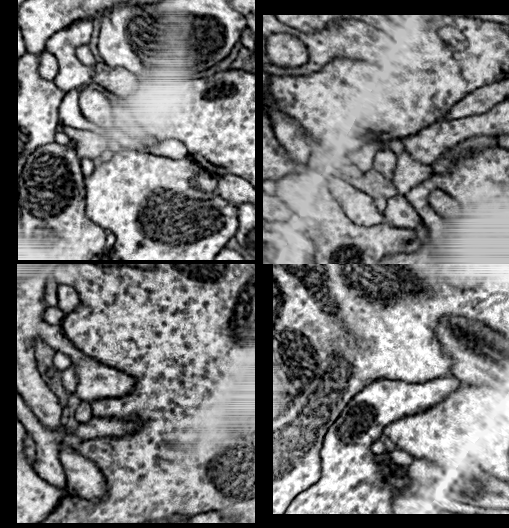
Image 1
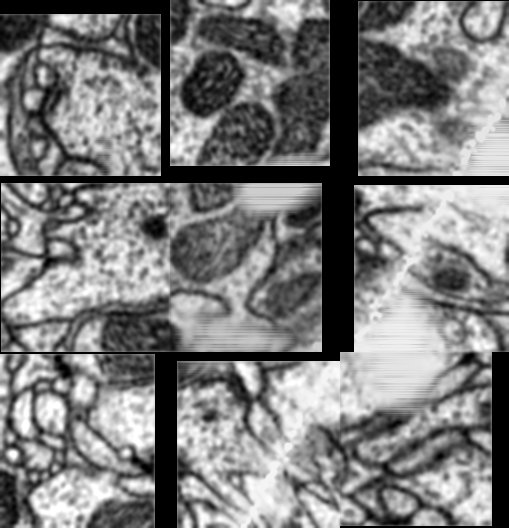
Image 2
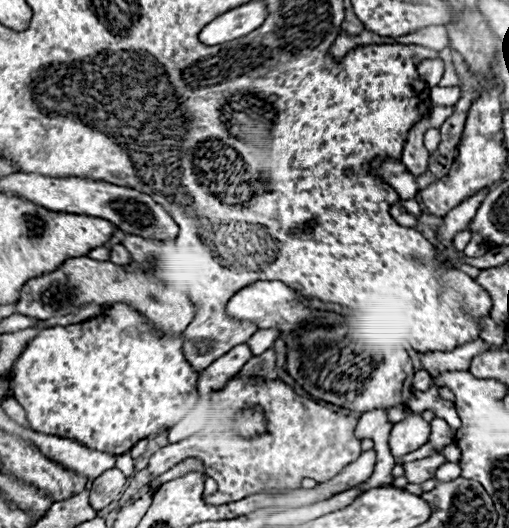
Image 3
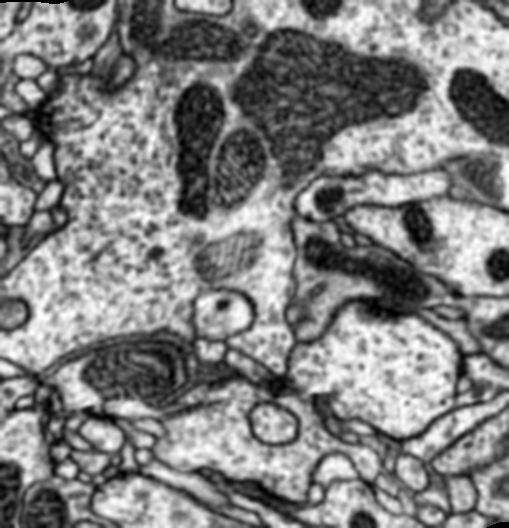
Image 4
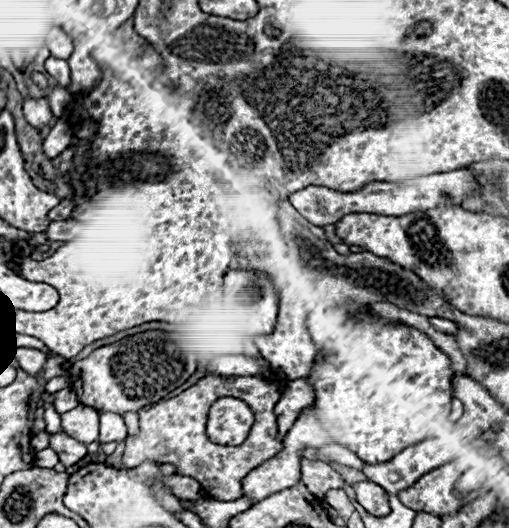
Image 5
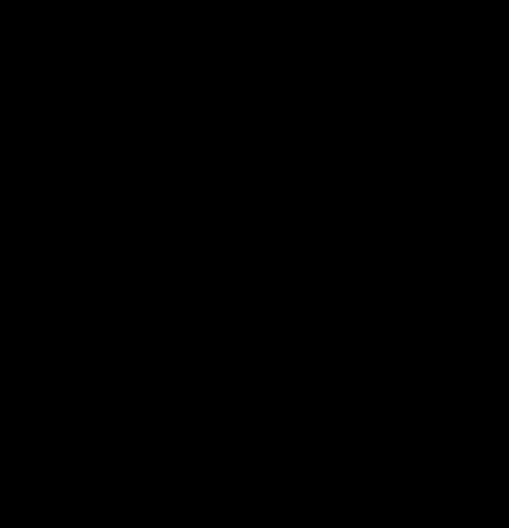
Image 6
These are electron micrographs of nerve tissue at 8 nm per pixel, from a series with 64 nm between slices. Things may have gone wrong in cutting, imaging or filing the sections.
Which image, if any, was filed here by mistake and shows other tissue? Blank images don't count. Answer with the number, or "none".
none

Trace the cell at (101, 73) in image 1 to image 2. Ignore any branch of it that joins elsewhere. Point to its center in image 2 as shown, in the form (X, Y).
(82, 392)

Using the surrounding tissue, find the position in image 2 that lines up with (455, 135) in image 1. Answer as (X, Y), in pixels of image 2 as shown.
(413, 425)

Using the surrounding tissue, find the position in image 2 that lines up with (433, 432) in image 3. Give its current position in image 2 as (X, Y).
(29, 409)

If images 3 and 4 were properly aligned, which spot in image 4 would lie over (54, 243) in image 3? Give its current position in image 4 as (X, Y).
(401, 235)

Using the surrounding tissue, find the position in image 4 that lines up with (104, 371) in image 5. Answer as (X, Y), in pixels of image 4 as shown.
(78, 385)

